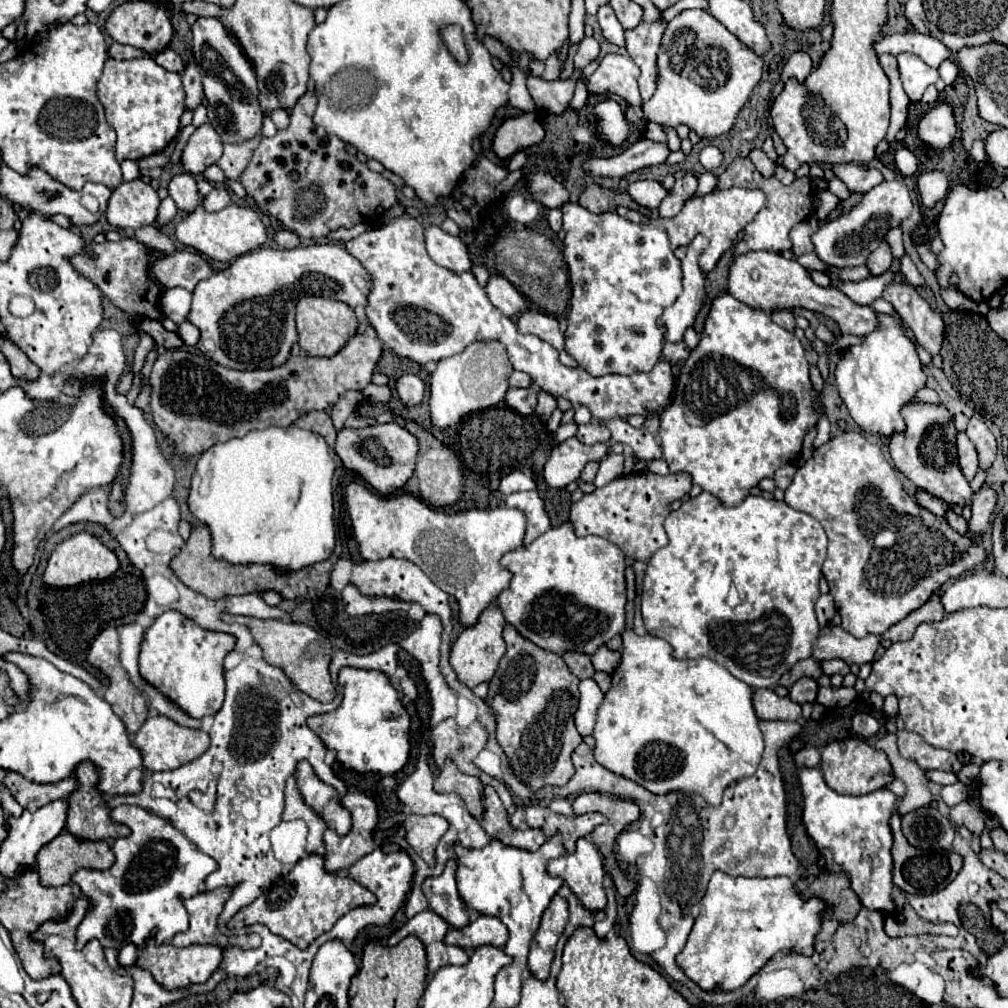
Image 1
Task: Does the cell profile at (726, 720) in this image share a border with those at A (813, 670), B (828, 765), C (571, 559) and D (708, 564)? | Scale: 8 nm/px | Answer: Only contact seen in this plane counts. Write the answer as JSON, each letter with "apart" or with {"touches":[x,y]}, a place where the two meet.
{"A":"apart","B":"apart","C":{"touches":[626,600]},"D":{"touches":[699,657]}}

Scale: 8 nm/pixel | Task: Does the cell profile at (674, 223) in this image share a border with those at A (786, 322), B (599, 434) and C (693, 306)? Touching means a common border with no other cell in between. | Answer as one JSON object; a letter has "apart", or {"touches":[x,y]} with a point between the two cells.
{"A":"apart","B":"apart","C":{"touches":[703,251]}}

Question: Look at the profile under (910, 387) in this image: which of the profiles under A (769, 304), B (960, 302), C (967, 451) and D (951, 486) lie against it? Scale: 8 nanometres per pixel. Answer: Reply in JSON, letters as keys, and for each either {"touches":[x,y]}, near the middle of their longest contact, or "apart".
{"A":{"touches":[875,326]},"B":"apart","C":"apart","D":{"touches":[903,419]}}

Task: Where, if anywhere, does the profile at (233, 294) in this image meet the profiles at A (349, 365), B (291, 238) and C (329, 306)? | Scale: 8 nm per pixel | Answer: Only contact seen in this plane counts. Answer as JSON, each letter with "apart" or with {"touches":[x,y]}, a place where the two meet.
{"A":{"touches":[236,368]},"B":{"touches":[289,249]},"C":{"touches":[322,297]}}

